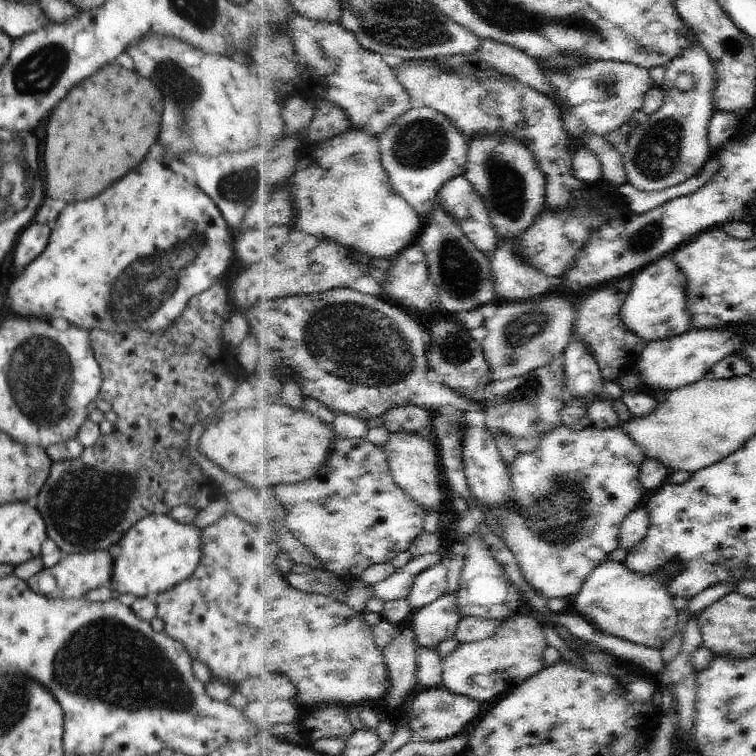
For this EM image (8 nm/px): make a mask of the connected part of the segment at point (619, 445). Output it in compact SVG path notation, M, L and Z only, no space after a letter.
M591 424L588 428L574 430L570 426L558 426L556 430L548 432L542 438L542 446L536 452L528 452L528 454L519 454L511 468L512 486L516 492L516 502L512 502L510 508L488 508L491 517L494 516L504 532L507 546L514 552L518 560L521 571L526 581L546 599L550 598L576 598L590 576L594 574L601 564L610 561L610 556L620 548L620 536L622 534L622 524L625 524L626 518L646 503L651 492L644 488L642 480L640 480L640 472L642 466L647 461L648 456L642 452L642 448L638 446L637 441L627 433L624 427L607 428L604 430L595 424Z

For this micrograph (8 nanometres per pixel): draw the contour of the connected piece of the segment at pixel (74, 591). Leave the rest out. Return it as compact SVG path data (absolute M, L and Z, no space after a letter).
M98 549L68 554L53 567L43 567L40 580L54 580L54 588L46 592L46 596L52 600L83 599L94 588L110 588L112 560L108 551Z

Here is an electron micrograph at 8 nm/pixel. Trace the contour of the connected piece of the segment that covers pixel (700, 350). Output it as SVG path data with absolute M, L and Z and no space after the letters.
M734 328L728 330L690 330L686 334L649 342L637 352L638 369L644 384L651 392L664 390L667 394L696 384L717 361L736 354L746 340Z

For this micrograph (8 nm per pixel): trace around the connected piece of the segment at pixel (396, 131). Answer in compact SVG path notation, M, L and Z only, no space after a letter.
M415 105L382 136L382 162L390 173L396 192L406 197L426 223L445 184L467 173L471 141L458 130L450 116L425 105Z

